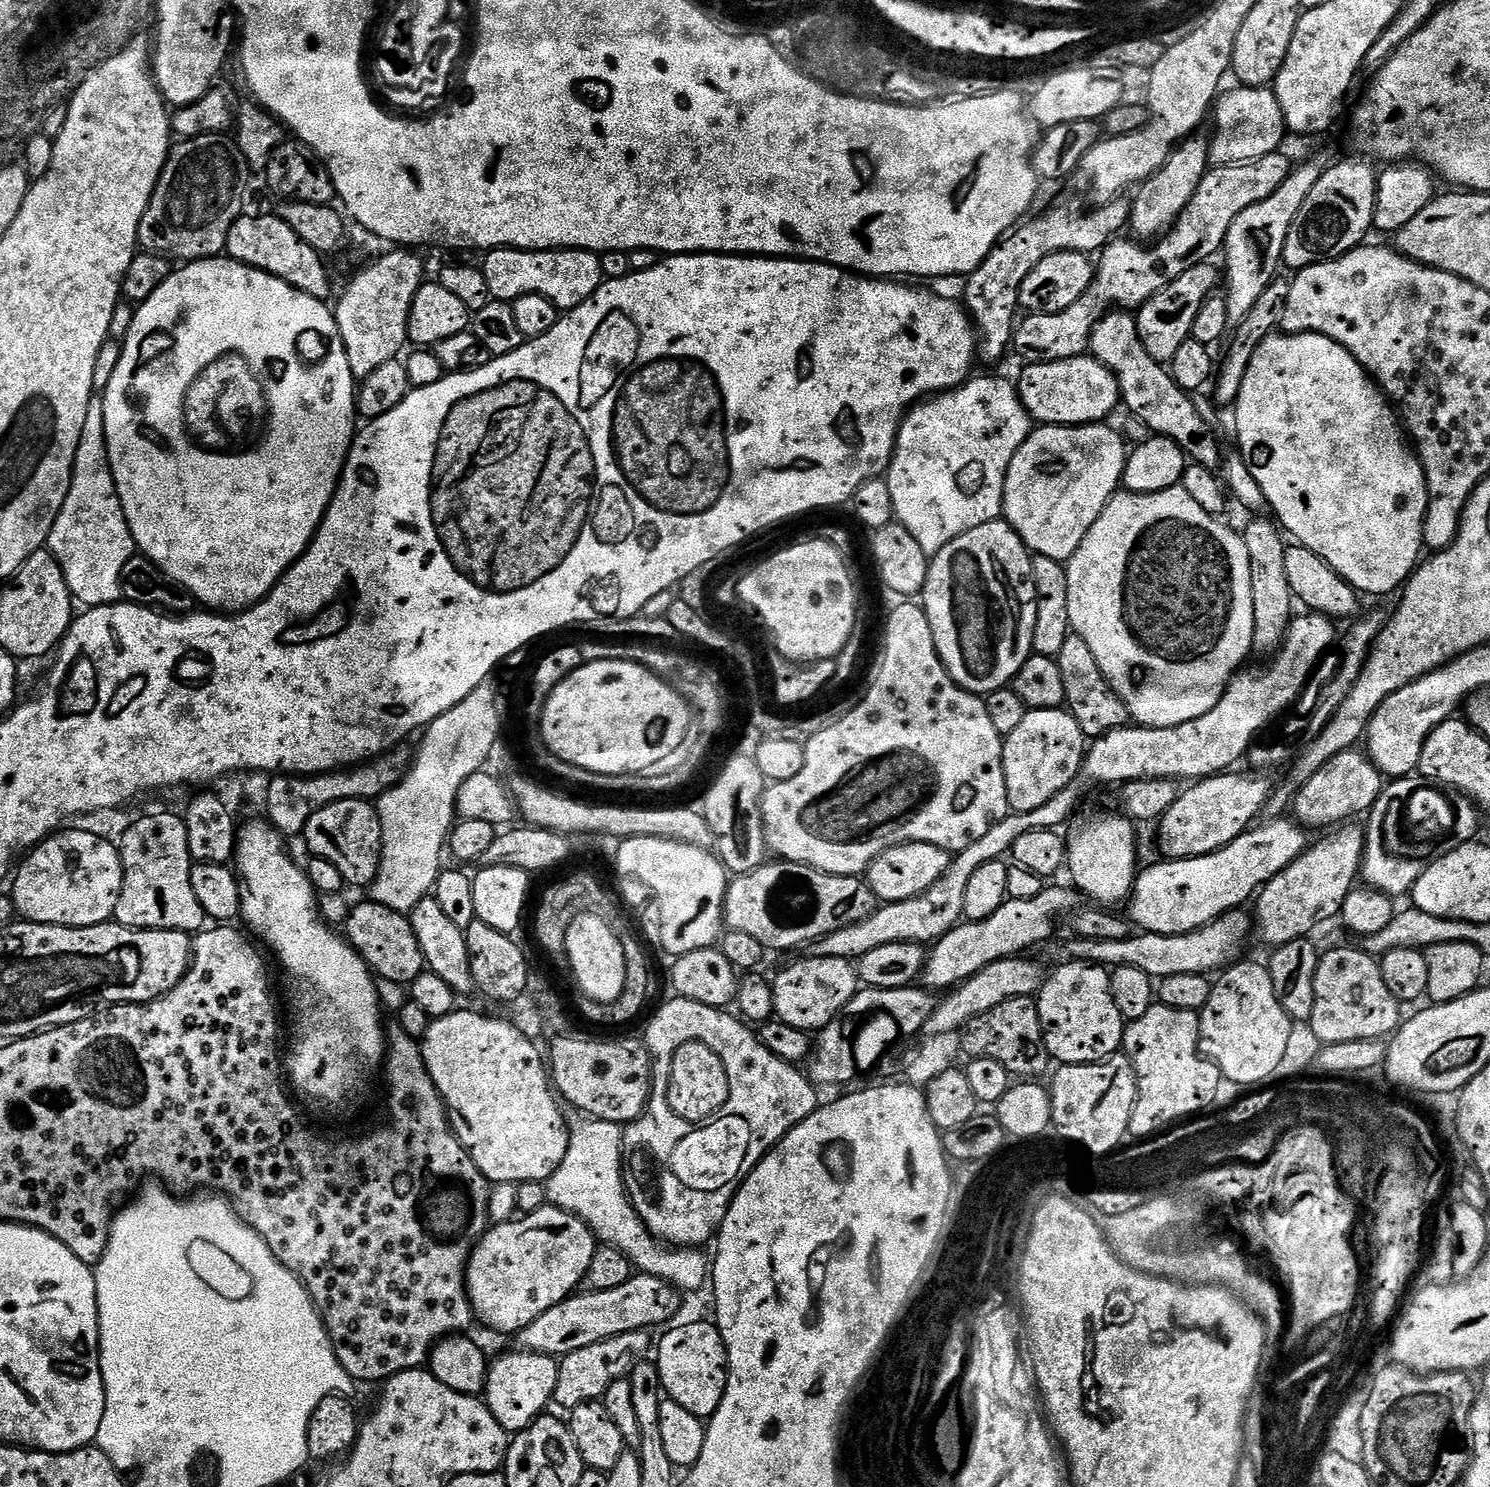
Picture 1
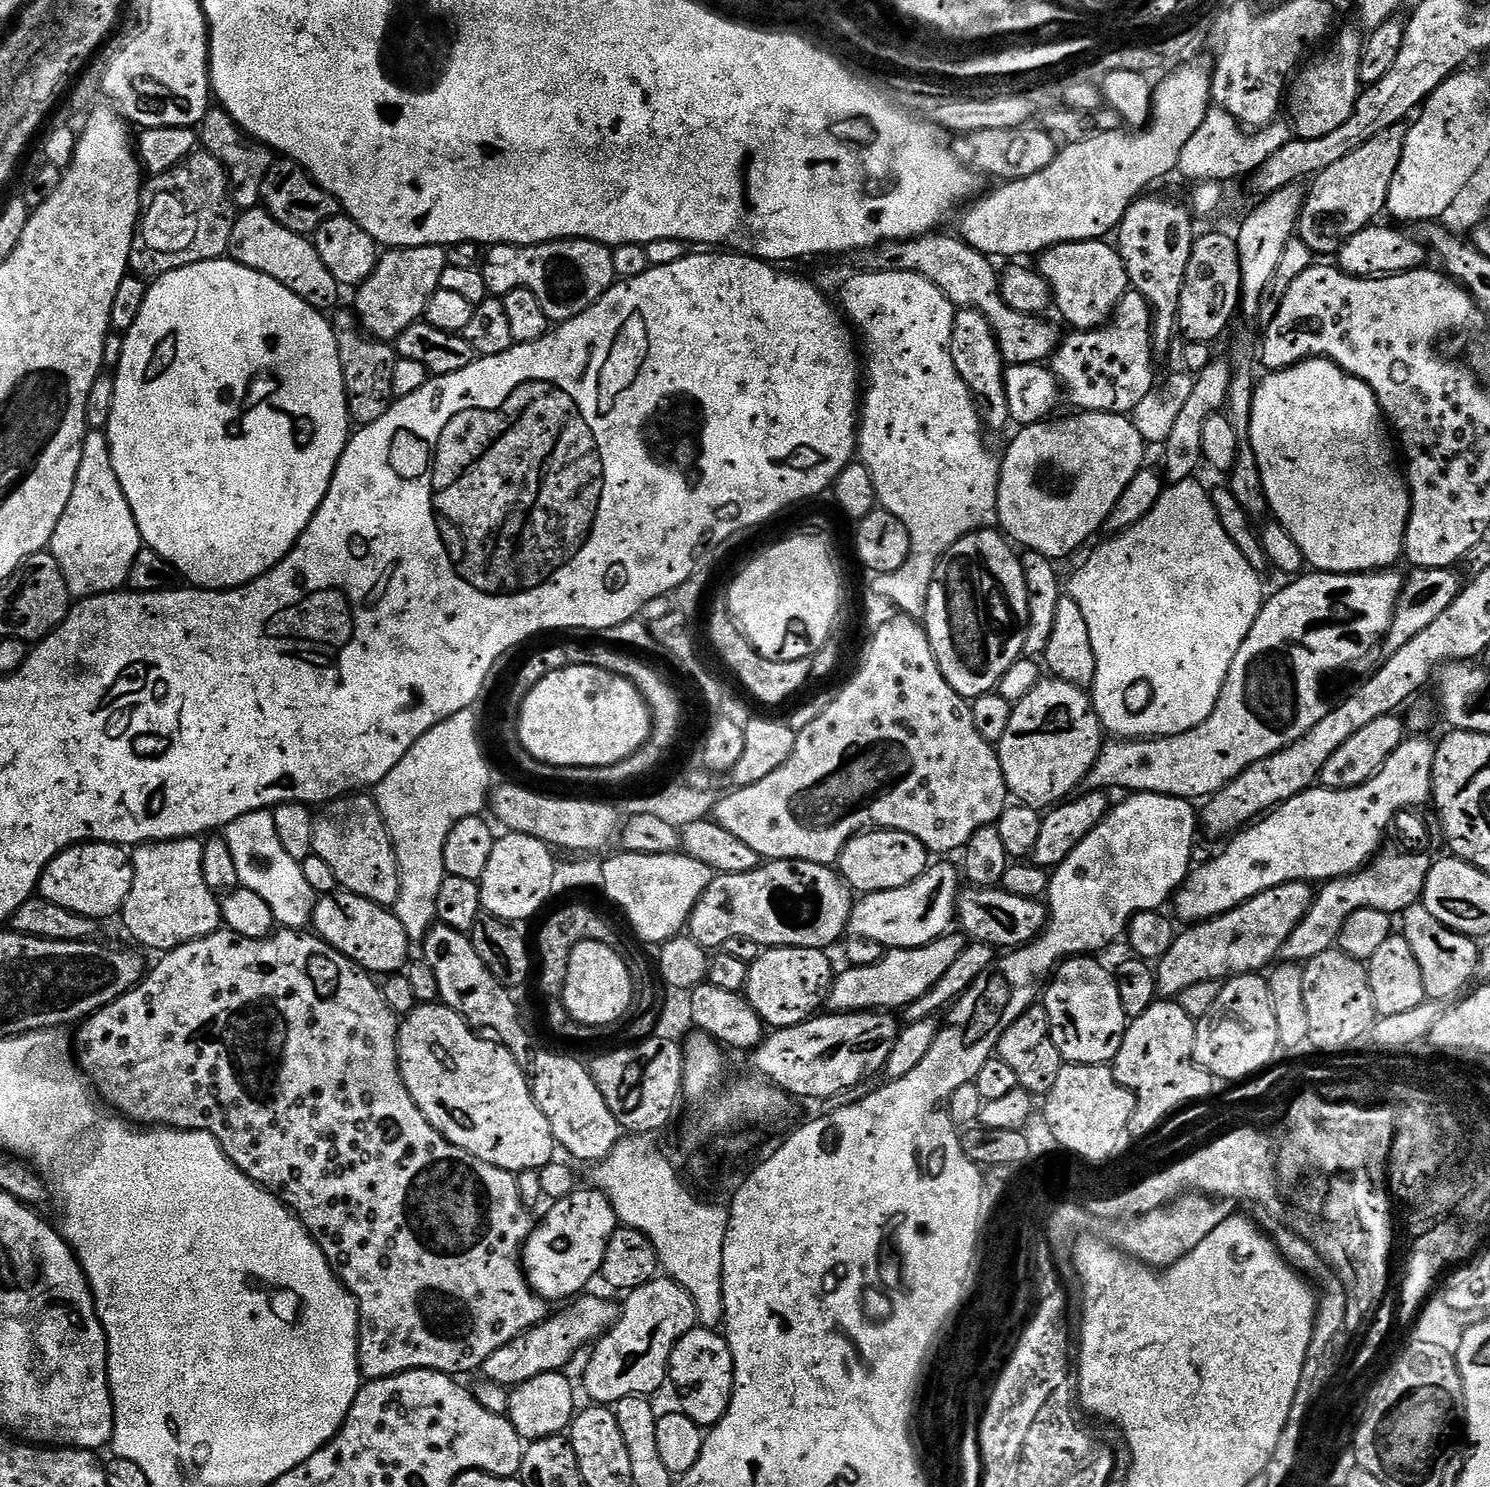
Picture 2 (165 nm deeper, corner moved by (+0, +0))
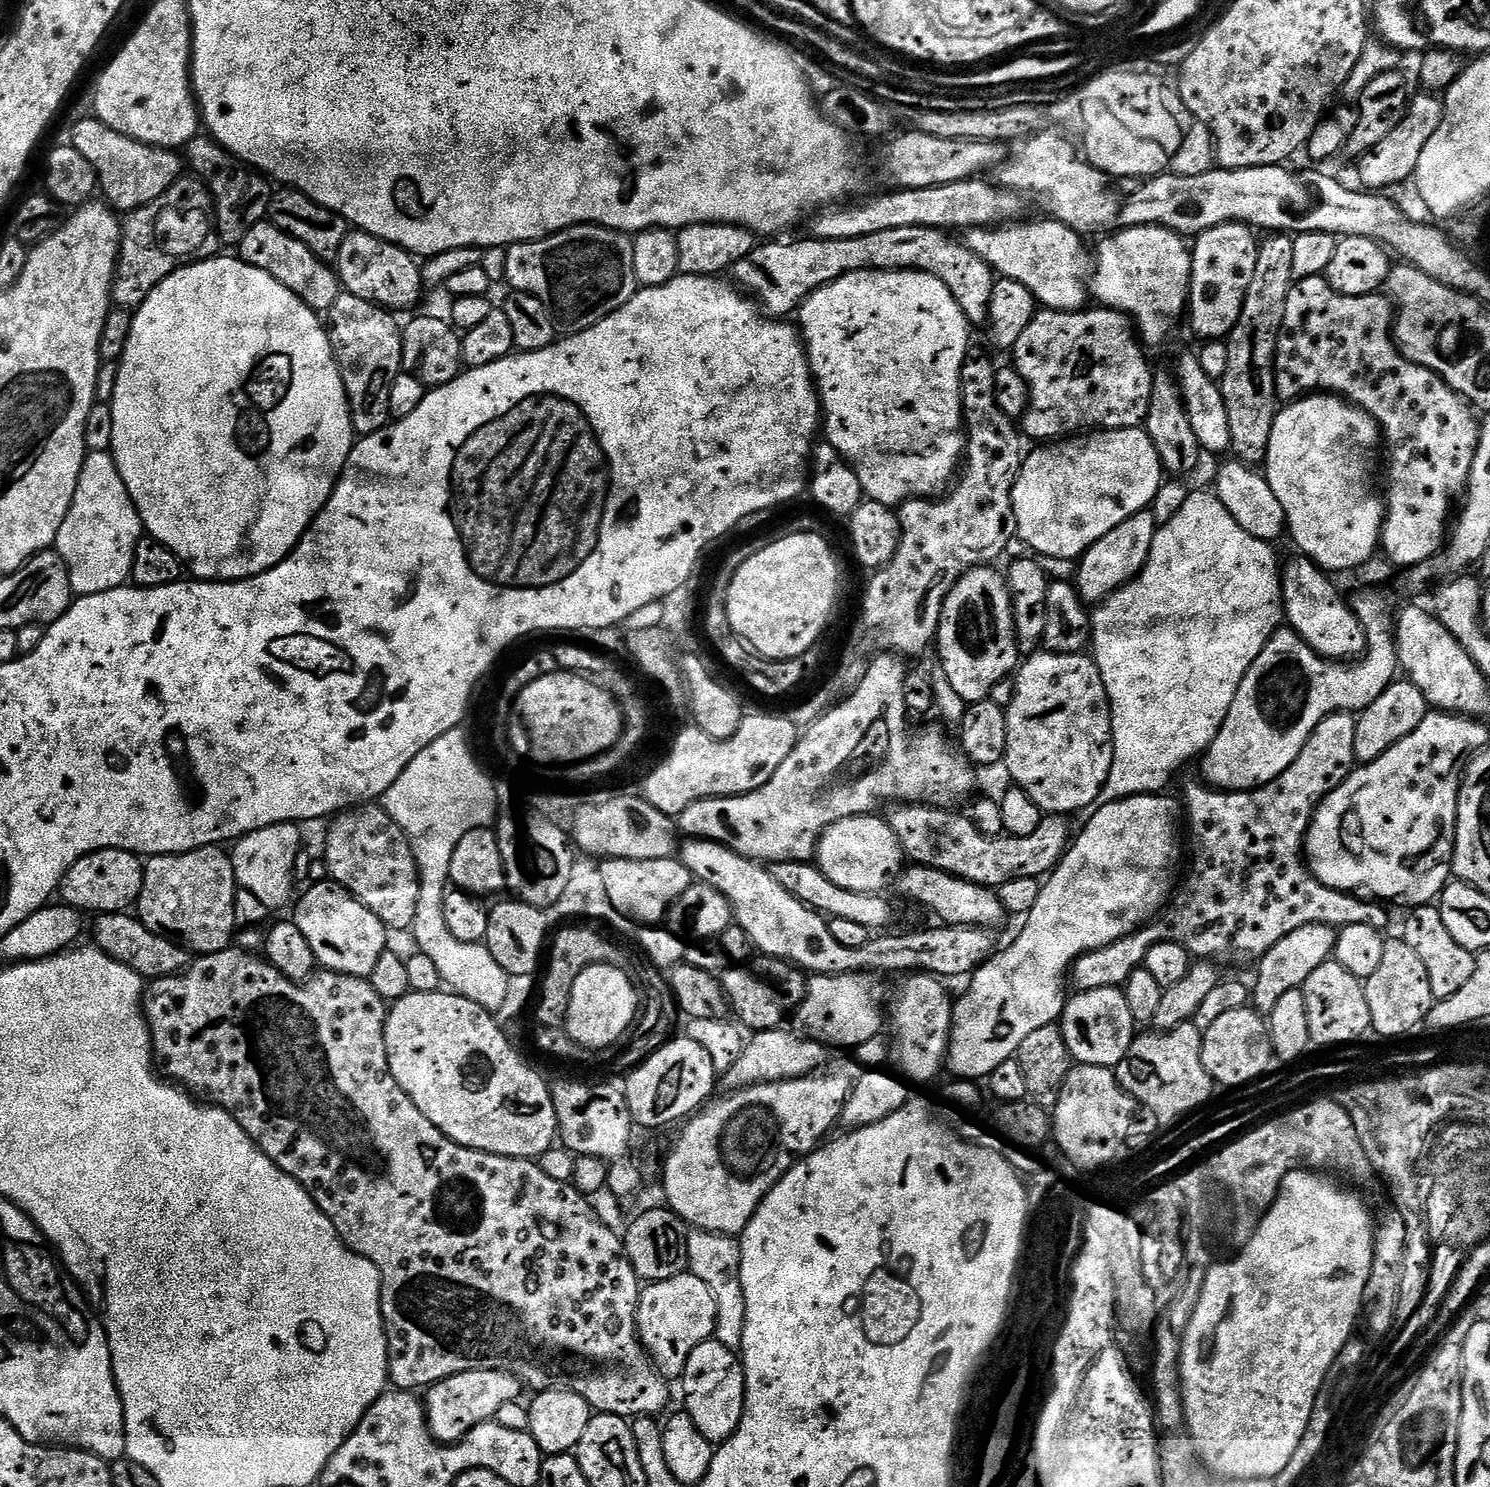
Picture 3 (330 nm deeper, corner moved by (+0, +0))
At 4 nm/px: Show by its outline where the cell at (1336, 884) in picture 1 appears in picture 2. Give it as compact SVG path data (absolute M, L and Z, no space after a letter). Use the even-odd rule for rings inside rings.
M1299 880L1283 884L1277 888L1266 890L1254 899L1247 900L1242 906L1217 916L1215 920L1206 920L1186 931L1179 933L1169 948L1169 951L1156 964L1156 987L1159 995L1164 998L1179 997L1190 986L1207 980L1225 981L1233 976L1256 974L1267 969L1273 963L1272 959L1280 956L1280 948L1290 938L1290 934L1302 922L1302 918L1310 910L1314 899L1314 888L1311 883Z

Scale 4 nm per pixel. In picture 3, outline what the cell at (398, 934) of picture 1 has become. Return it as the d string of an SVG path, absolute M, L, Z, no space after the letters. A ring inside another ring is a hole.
M335 882L313 883L308 886L304 897L296 904L294 919L298 930L302 930L302 938L306 938L306 942L310 942L310 950L314 954L317 965L329 972L337 972L347 976L371 977L375 963L389 947L388 936L390 936L390 932L384 927L378 914L366 910L366 906L362 906L362 902L355 900L345 888L341 888Z

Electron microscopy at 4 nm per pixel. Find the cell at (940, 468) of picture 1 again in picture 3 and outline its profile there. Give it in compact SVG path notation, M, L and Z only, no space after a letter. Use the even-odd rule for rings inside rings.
M859 268L856 272L843 272L828 284L813 289L804 297L804 303L798 309L799 316L798 332L806 349L807 364L822 409L822 432L828 435L825 436L827 443L832 444L834 450L838 450L838 454L854 470L854 474L858 474L864 496L880 504L896 506L909 497L928 498L939 493L953 479L964 452L966 437L962 431L960 410L960 367L964 365L966 351L960 344L967 342L970 329L970 321L965 318L962 306L954 302L954 294L946 290L946 282L942 282L942 278L934 278L934 274L919 272L914 268Z

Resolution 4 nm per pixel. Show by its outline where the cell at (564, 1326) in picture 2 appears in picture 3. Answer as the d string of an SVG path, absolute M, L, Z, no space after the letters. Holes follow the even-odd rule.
M503 1367L475 1368L462 1374L454 1374L445 1380L439 1380L427 1389L423 1401L424 1419L428 1422L428 1433L441 1444L455 1444L469 1428L483 1424L495 1417L498 1406L504 1406L511 1400L520 1400L522 1380L503 1372Z

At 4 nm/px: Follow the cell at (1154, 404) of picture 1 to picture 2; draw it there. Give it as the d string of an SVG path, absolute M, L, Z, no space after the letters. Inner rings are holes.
M1098 239L1075 240L1072 244L1055 244L1053 248L1044 249L1039 257L1041 260L1040 264L1038 263L1038 271L1052 288L1055 311L1060 311L1064 315L1063 323L1073 324L1071 326L1073 329L1087 330L1107 324L1112 319L1120 300L1130 291L1124 259L1111 243L1110 245L1104 243L1108 242Z

